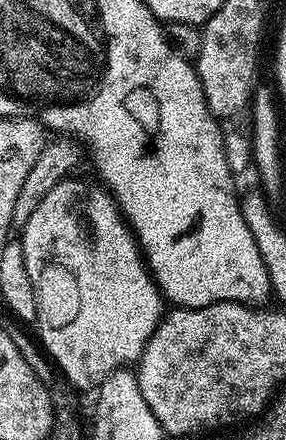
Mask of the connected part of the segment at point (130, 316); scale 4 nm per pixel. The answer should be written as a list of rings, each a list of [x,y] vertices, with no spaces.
[[[71,176],[57,183],[33,208],[33,216],[21,231],[25,268],[29,268],[29,280],[33,280],[33,296],[37,296],[35,322],[39,338],[68,378],[64,379],[79,392],[90,386],[97,388],[114,370],[138,363],[145,344],[165,317],[163,292],[147,269],[131,227],[110,193],[92,182],[78,182]]]

